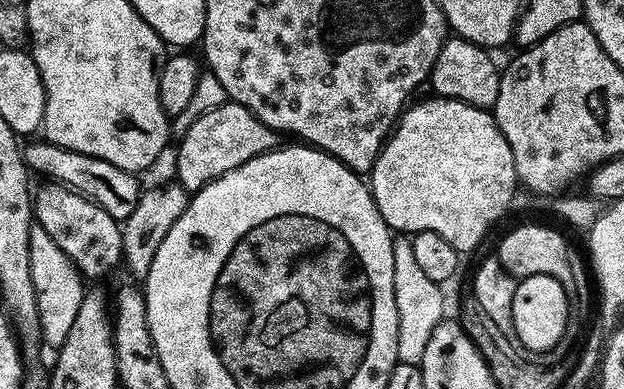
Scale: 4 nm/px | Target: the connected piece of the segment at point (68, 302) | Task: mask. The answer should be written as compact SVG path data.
M38 223L31 226L29 259L43 332L42 344L52 345L52 347L61 346L65 343L65 338L69 336L69 330L73 328L73 323L77 319L77 310L81 307L85 292L85 278L79 268L71 262L71 257L65 255L65 251L61 251L61 247L53 243L53 239L49 239L49 235Z

